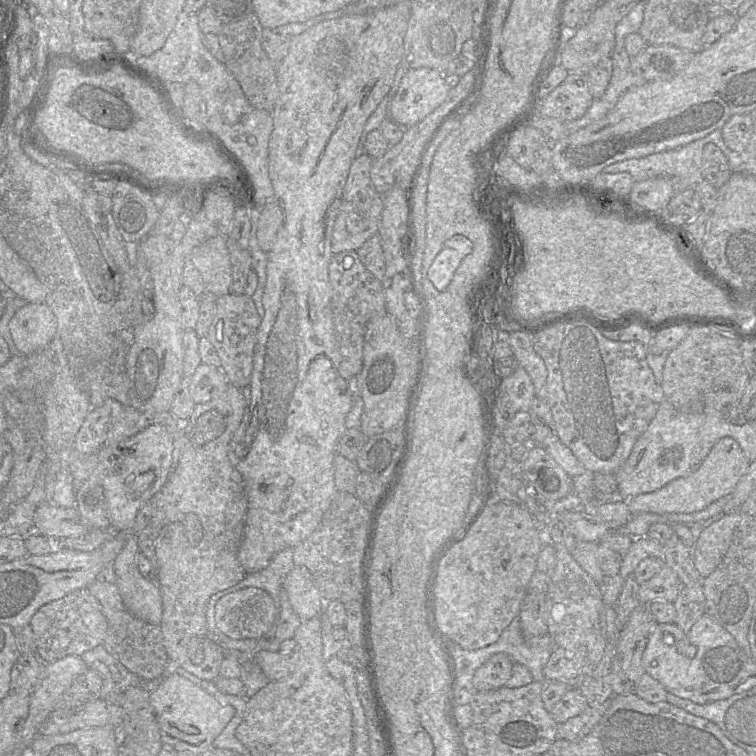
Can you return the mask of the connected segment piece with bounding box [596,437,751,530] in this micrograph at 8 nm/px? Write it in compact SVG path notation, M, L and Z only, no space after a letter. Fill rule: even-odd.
M722 438L714 445L699 468L689 476L678 478L651 493L600 505L596 507L597 518L607 524L611 530L623 528L634 516L642 513L664 515L701 511L721 497L730 495L750 464L750 460L735 439Z

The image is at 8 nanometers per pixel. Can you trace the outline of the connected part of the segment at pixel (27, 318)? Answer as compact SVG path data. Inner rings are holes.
M27 302L9 322L16 348L25 355L46 347L57 335L57 319L44 303Z

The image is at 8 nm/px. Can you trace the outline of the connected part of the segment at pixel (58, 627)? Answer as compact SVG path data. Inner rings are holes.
M86 588L42 606L31 618L36 655L46 663L53 663L68 655L81 656L102 644L107 633L107 620L96 598Z

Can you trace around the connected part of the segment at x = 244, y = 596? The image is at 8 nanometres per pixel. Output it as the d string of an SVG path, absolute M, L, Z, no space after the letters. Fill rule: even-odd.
M248 587L223 596L215 606L219 631L233 640L261 638L277 619L277 608L268 592Z

